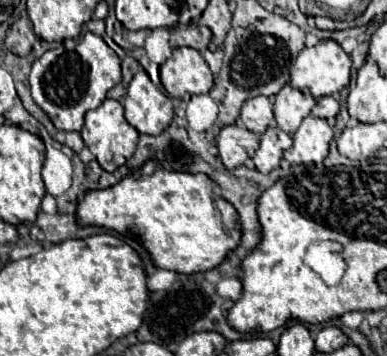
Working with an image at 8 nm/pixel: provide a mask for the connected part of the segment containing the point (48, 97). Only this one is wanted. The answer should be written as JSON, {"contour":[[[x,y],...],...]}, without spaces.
{"contour":[[[87,32],[75,46],[75,50],[55,48],[45,52],[31,68],[29,74],[31,94],[35,104],[51,118],[57,130],[79,132],[83,128],[83,116],[87,110],[97,108],[107,92],[121,82],[119,56],[105,44],[105,40],[93,32]]]}

